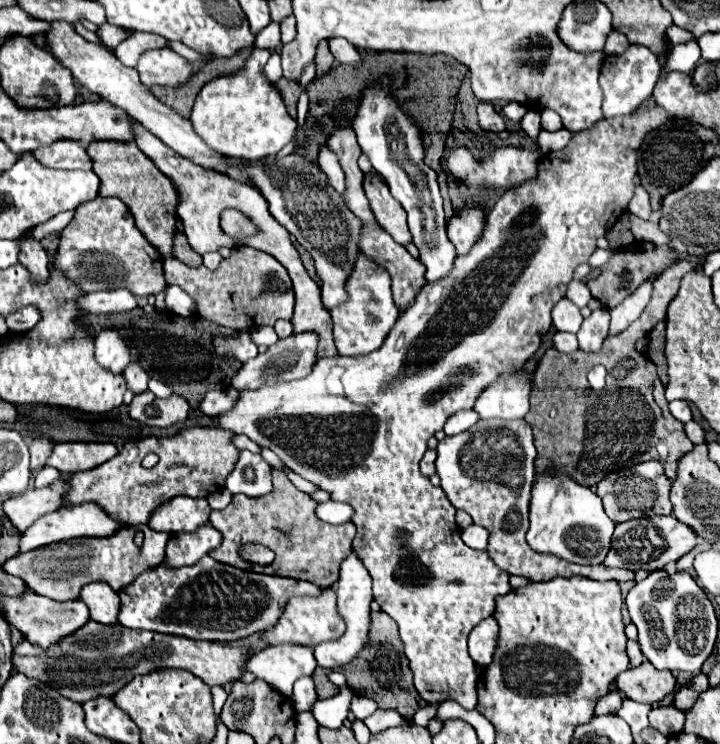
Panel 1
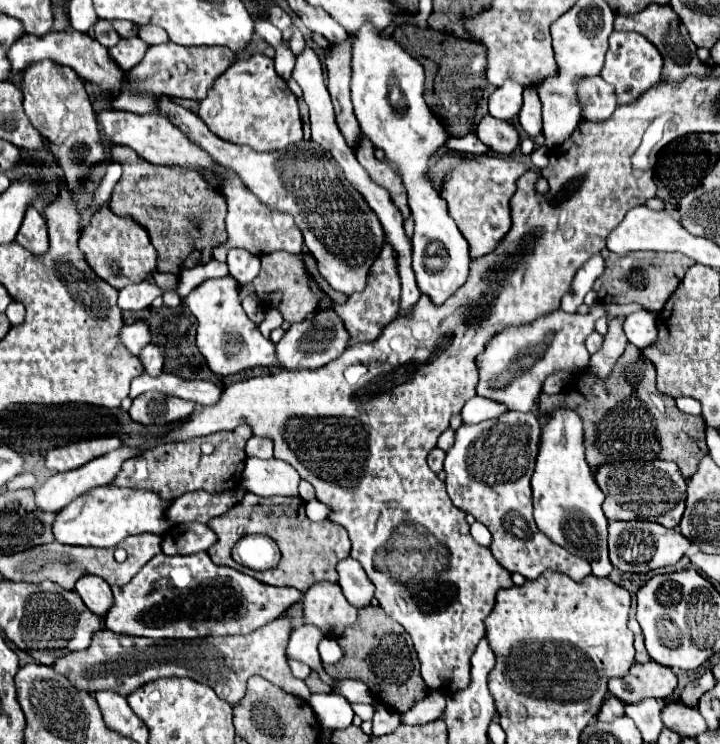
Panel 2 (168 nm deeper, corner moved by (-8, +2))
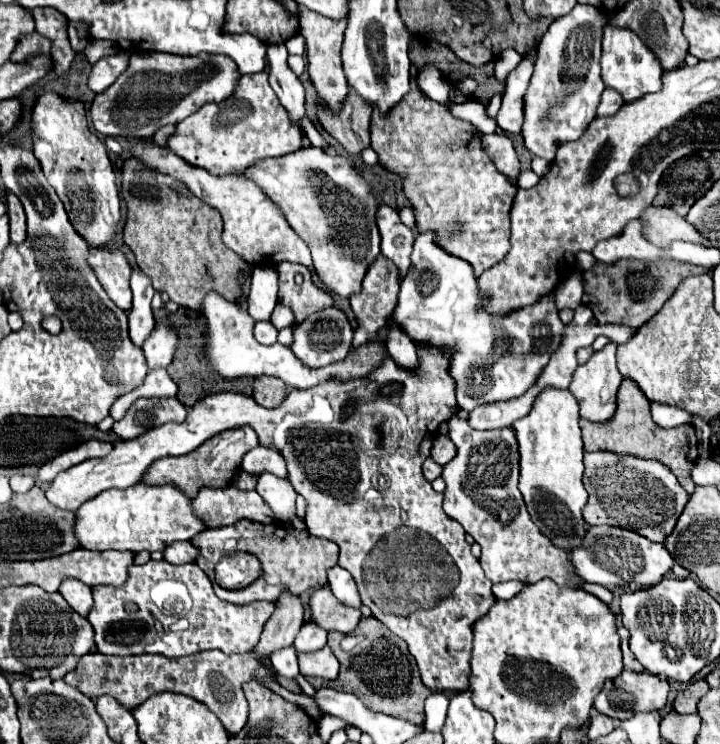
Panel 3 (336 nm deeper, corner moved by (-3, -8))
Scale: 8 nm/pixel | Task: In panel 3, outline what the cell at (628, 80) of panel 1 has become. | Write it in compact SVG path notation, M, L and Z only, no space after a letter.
M605 25L603 33L603 57L601 57L601 77L605 87L621 93L623 101L635 101L647 93L655 93L661 89L661 75L663 69L657 61L657 57L649 51L649 47L627 29L617 29Z

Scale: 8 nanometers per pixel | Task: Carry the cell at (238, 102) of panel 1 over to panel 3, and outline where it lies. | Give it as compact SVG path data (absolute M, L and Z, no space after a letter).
M267 73L241 75L235 93L221 101L201 107L177 125L175 135L167 143L171 151L197 167L215 175L243 173L249 163L267 157L281 157L301 149L301 129L291 121L287 109L271 91Z

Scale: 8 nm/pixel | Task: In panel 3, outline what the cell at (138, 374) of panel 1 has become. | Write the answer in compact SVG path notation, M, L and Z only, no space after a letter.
M165 307L155 311L155 321L157 321L155 333L151 333L147 343L143 343L143 347L141 347L149 369L167 367L173 359L173 351L177 347L177 333L171 329L167 315L169 313L165 311Z

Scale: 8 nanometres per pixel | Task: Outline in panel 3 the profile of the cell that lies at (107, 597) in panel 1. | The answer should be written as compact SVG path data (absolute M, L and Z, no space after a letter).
M65 579L59 587L59 593L65 597L65 601L81 615L81 617L87 617L93 609L93 593L91 589L77 581L77 579Z

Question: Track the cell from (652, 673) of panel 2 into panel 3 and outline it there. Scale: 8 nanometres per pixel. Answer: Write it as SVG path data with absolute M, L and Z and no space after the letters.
M623 671L619 677L605 683L603 691L595 697L595 709L613 719L629 719L637 711L659 711L667 703L669 683L651 673L633 673Z

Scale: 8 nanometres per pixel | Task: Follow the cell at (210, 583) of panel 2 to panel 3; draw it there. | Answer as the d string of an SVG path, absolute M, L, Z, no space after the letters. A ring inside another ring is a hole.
M147 561L145 565L131 567L131 575L123 587L93 587L95 607L89 613L89 623L95 629L95 645L99 653L105 655L141 655L141 653L157 653L165 657L185 657L205 649L221 649L223 653L243 653L255 647L263 625L275 611L275 603L271 601L255 601L249 605L235 605L229 601L221 601L209 577L199 569L197 563L187 565L171 565L167 561ZM175 581L185 585L185 593L191 597L191 607L187 609L187 595L179 595L175 591ZM129 603L137 605L137 611L127 611Z

